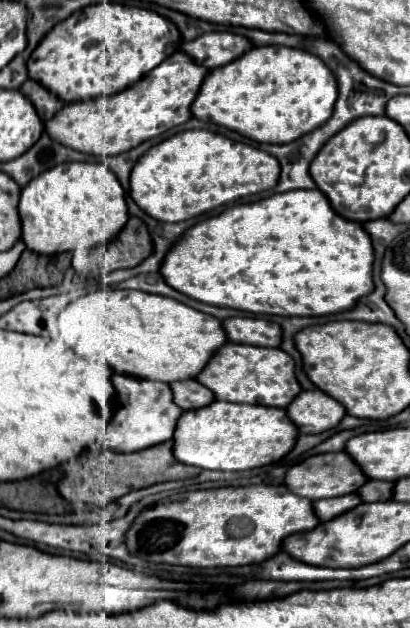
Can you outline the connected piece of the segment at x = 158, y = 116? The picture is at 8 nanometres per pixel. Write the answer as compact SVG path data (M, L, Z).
M175 52L163 60L153 72L147 72L139 82L113 96L99 96L93 100L71 102L61 106L61 112L45 122L45 132L59 144L97 156L117 156L143 140L155 138L169 128L175 128L191 118L191 104L207 76L207 68L195 64L187 54Z

